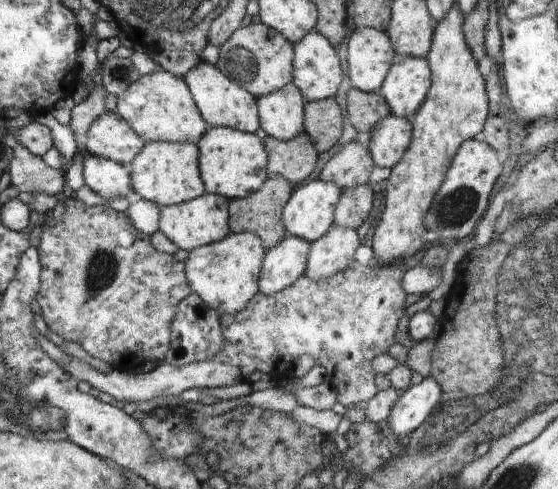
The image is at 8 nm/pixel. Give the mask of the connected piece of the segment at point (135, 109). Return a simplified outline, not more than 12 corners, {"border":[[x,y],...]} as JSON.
{"border":[[139,75],[116,111],[145,143],[197,144],[209,127],[184,79]]}

